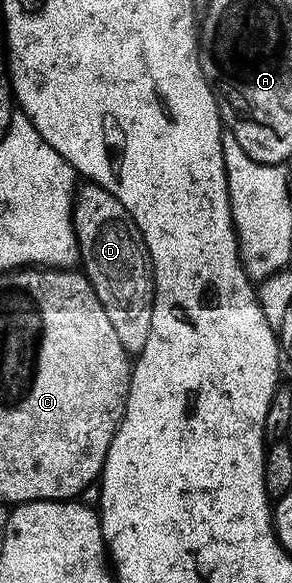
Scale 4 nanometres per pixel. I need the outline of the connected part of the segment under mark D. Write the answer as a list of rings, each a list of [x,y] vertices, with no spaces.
[[[82,183],[73,194],[72,228],[78,240],[82,271],[107,312],[126,353],[136,357],[151,333],[155,299],[154,269],[146,246],[142,244],[126,208],[112,194],[93,183]]]

